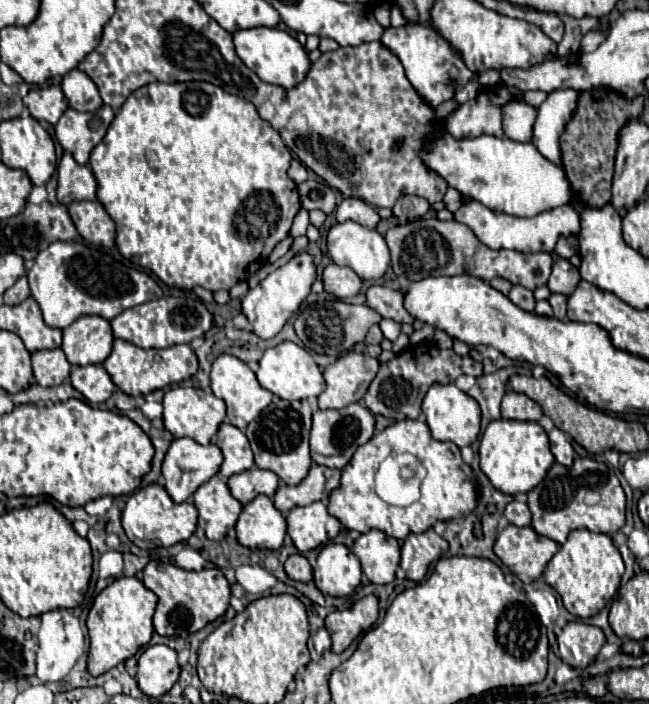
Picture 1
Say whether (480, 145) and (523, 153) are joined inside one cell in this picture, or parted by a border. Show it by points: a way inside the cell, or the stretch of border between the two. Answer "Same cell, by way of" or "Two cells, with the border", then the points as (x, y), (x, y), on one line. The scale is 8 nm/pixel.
Same cell, by way of (508, 162)

